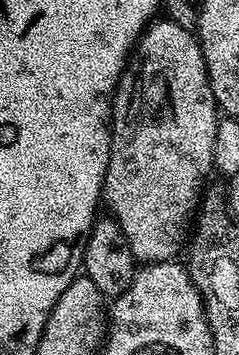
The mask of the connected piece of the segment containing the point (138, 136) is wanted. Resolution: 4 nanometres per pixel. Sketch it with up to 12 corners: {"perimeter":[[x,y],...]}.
{"perimeter":[[142,32],[103,196],[134,261],[186,247],[219,109],[201,41]]}

